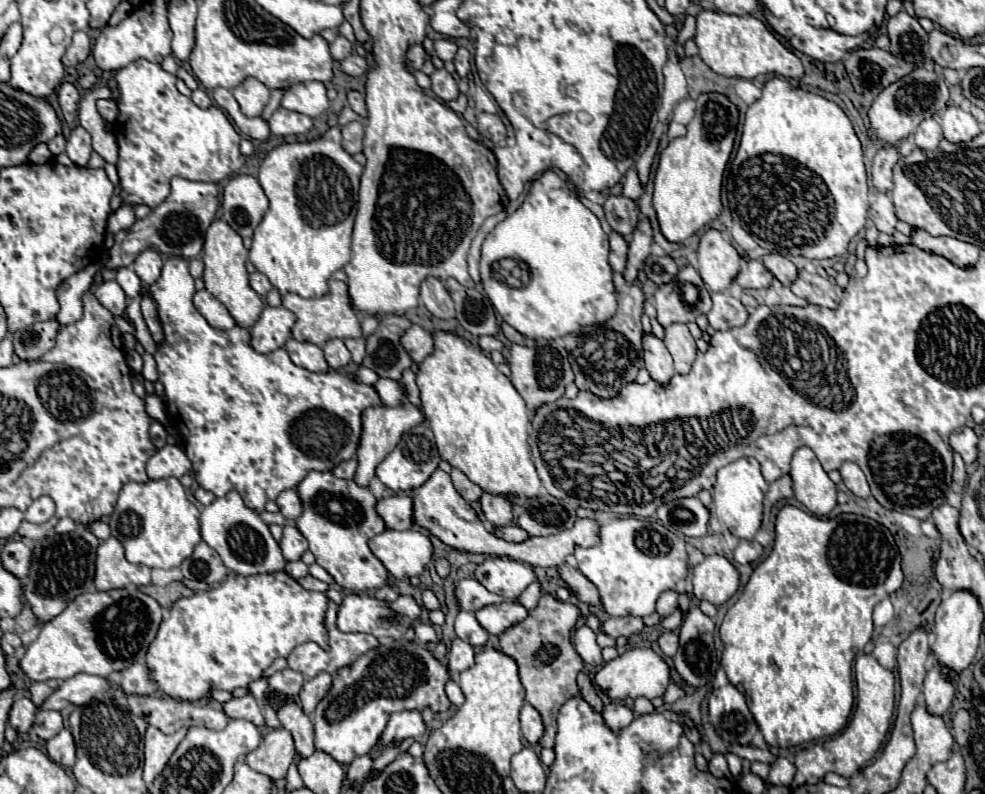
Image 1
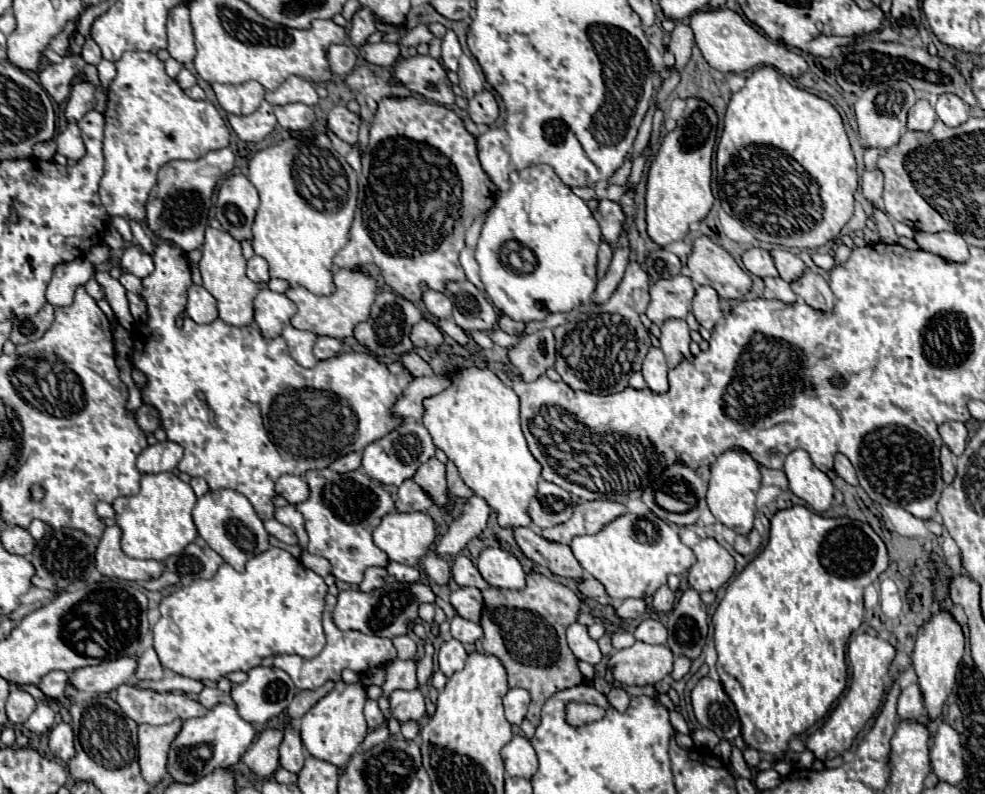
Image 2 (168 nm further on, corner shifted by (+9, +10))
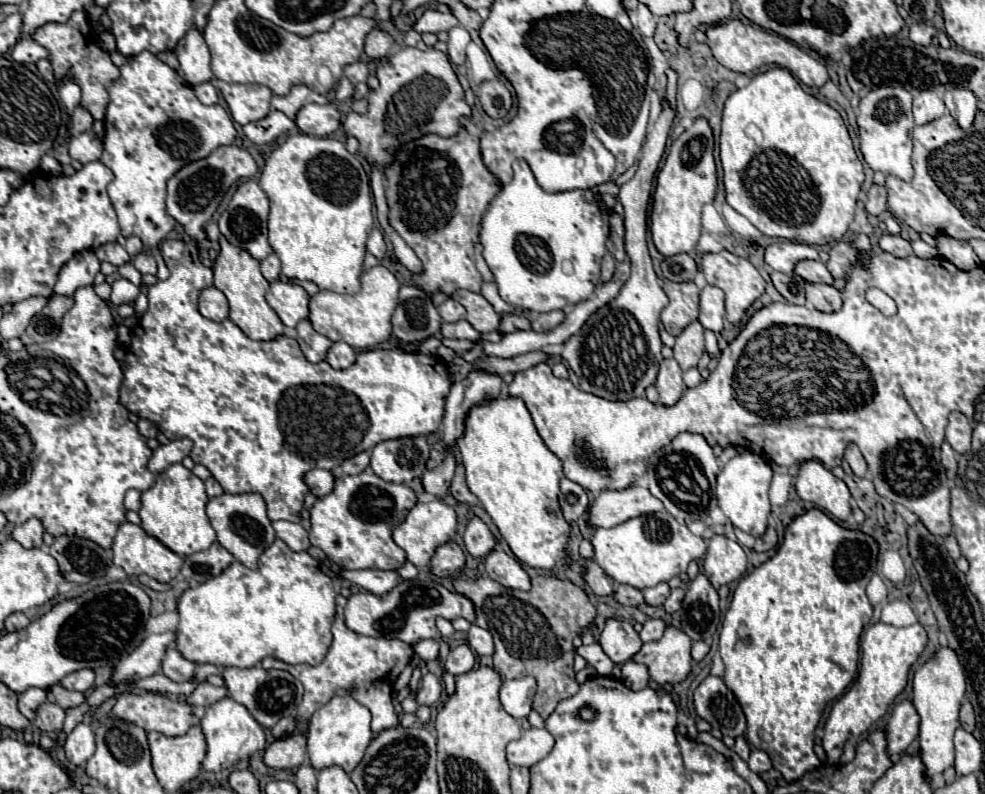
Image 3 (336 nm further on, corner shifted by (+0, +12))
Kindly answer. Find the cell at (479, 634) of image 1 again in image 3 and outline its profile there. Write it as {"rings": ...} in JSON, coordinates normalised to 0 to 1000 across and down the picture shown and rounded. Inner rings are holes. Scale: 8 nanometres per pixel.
{"rings":[[[483,786],[477,788],[475,793],[475,814],[485,824],[485,826],[499,826],[502,824],[502,809],[499,798]]]}

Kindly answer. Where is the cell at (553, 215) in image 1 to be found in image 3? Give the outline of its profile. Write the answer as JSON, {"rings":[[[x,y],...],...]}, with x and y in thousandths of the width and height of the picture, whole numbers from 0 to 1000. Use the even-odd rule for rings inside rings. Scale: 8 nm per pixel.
{"rings":[[[530,199],[524,202],[520,229],[512,232],[504,244],[504,249],[495,257],[487,287],[489,322],[502,345],[508,373],[516,383],[522,383],[524,388],[542,390],[542,393],[571,390],[579,383],[595,378],[603,368],[609,350],[609,327],[615,320],[617,272],[619,267],[609,259],[609,254],[599,239],[595,239],[595,249],[591,239],[579,239],[566,244],[552,242],[546,234],[536,204]],[[526,315],[534,315],[534,325],[538,325],[538,332],[536,327],[532,330],[528,325]]]}

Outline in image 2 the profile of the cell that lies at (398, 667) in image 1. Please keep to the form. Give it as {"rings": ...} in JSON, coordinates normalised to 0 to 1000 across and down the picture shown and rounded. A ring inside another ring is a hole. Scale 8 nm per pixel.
{"rings":[[[391,834],[387,839],[377,839],[375,844],[364,851],[362,861],[342,859],[340,866],[328,877],[308,904],[306,904],[306,932],[312,947],[320,955],[326,955],[330,960],[336,960],[340,965],[350,965],[352,957],[362,947],[364,937],[369,935],[373,924],[373,912],[369,904],[369,889],[373,884],[373,866],[375,864],[389,864],[393,851],[393,839],[397,834]]]}

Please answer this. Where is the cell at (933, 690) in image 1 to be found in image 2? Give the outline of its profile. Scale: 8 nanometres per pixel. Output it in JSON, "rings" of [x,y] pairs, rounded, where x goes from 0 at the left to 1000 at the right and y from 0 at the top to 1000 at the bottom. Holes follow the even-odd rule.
{"rings":[[[933,861],[921,864],[915,877],[913,877],[913,889],[911,889],[913,904],[927,904],[927,907],[937,907],[939,904],[939,887],[937,887],[937,872]]]}

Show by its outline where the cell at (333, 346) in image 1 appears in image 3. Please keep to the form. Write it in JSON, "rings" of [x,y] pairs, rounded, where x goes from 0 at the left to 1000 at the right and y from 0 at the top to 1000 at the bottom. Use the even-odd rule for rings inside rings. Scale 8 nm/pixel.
{"rings":[[[339,431],[335,436],[335,446],[333,446],[331,456],[341,466],[349,466],[349,463],[355,463],[361,456],[361,443],[351,431]]]}

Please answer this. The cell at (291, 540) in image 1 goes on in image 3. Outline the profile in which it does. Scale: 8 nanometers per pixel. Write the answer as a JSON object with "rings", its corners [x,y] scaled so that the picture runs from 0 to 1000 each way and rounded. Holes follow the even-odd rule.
{"rings":[[[282,655],[282,657],[276,657],[276,662],[278,662],[278,668],[280,668],[280,675],[282,675],[284,680],[288,680],[294,693],[307,695],[307,693],[313,693],[313,690],[315,690],[313,670],[311,670],[305,660],[290,657],[290,655]]]}

